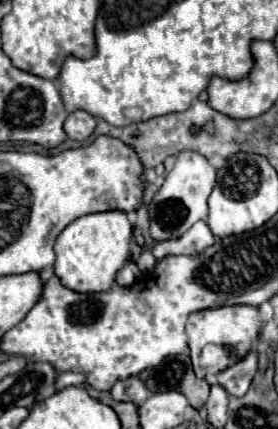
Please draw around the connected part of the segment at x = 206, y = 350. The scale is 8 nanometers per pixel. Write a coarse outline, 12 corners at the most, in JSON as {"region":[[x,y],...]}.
{"region":[[255,306],[193,312],[197,378],[243,360],[259,332]]}

